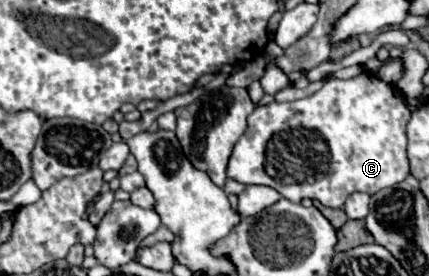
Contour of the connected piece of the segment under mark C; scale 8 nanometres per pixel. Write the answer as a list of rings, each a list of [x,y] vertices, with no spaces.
[[[360,73],[354,79],[332,79],[320,91],[298,101],[268,105],[256,105],[248,117],[248,129],[234,145],[228,177],[244,185],[268,185],[274,187],[282,197],[292,203],[300,199],[318,199],[326,207],[342,207],[344,201],[356,193],[376,193],[384,187],[392,187],[408,177],[408,155],[406,155],[406,125],[410,111],[400,91],[378,79],[374,73]]]

